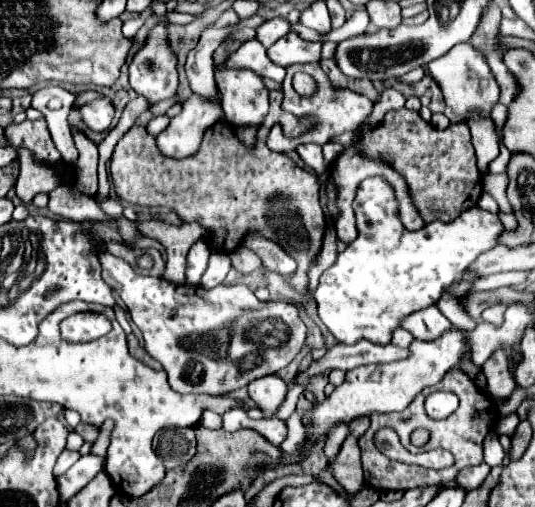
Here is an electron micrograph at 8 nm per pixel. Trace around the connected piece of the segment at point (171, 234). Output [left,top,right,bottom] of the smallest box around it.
[133,218,209,284]

